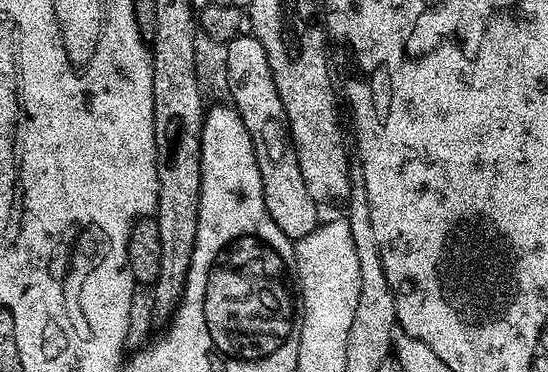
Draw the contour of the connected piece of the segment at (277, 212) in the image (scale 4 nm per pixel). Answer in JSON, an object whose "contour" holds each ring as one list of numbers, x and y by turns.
{"contour":[[240,34,224,45,226,52,226,88,230,91,229,103,240,114,244,130,252,138,256,154,256,166,260,170,260,182,264,186,264,206,272,214,272,222,284,230,292,241,300,241,320,223,320,206,308,194,304,177,300,174,300,162,296,158,294,143,290,137,290,123,284,114,284,102,276,91,272,78,272,66,268,66,268,54,264,46,252,34]]}

